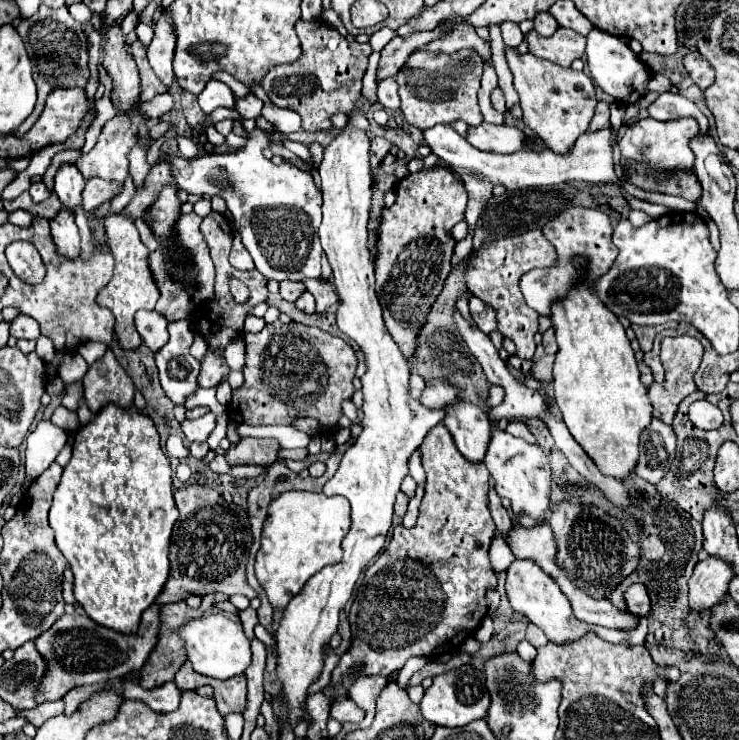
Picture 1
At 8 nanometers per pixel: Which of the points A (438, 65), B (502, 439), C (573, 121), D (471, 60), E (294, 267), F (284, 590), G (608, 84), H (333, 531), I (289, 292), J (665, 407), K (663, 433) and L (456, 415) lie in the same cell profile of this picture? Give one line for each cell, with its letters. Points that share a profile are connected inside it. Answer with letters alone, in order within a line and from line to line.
A D
B
C
E
F H
G
I
J
K
L

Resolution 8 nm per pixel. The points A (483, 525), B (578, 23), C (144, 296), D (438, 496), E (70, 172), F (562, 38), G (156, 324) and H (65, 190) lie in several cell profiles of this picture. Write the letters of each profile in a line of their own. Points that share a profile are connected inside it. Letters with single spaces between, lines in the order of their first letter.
A D
B
C
E H
F
G

